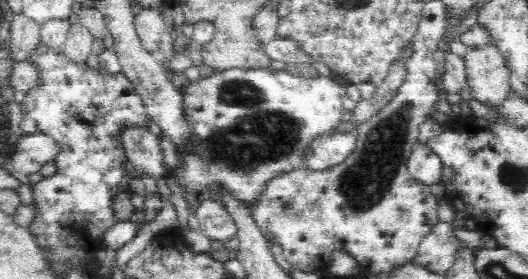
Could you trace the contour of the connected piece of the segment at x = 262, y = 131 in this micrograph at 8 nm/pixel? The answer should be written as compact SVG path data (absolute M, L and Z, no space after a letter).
M239 68L220 71L209 78L191 82L186 88L181 88L184 96L184 112L187 121L196 133L194 152L185 156L182 161L184 172L171 174L178 178L193 213L197 200L208 197L205 185L211 181L220 181L239 199L251 201L259 193L259 187L269 177L279 173L298 169L299 157L317 133L333 133L344 114L341 97L343 89L331 77L293 77L285 70L271 71L249 70Z

